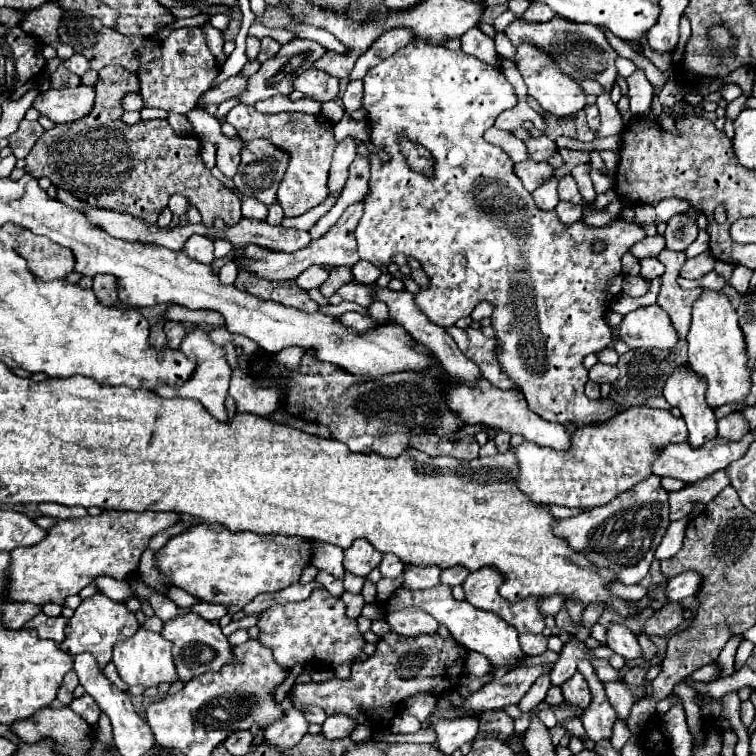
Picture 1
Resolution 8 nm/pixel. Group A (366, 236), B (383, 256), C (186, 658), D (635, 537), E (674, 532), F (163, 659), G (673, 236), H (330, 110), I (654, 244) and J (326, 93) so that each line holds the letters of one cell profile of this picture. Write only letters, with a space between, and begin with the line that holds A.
A B
C
D
E
F
G
H
I
J

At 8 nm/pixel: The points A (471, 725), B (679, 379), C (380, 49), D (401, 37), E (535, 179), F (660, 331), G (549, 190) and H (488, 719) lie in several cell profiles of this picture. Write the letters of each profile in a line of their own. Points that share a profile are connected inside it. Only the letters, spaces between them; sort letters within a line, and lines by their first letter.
A
B
C D
E
F
G
H

